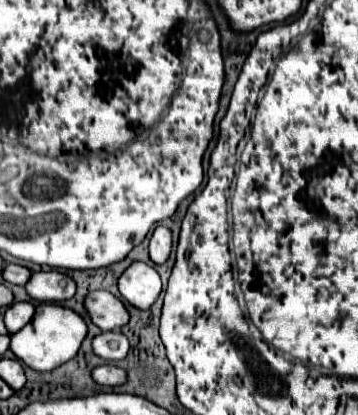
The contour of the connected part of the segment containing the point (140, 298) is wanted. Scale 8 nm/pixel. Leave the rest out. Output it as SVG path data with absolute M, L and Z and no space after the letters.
M133 262L119 278L121 298L139 310L149 310L161 292L157 270L143 262Z

